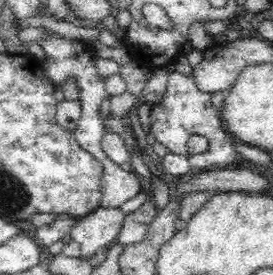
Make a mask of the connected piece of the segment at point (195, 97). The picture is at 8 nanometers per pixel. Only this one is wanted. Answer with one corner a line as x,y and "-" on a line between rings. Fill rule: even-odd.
173,70
169,76
165,97
152,104
150,119
151,134
173,155
187,155
187,141
191,135
201,135
209,140
206,152
189,157
189,163
195,171
240,167
238,153
231,146
233,137
225,131
220,112
211,104
210,95
199,91
193,76
185,76

